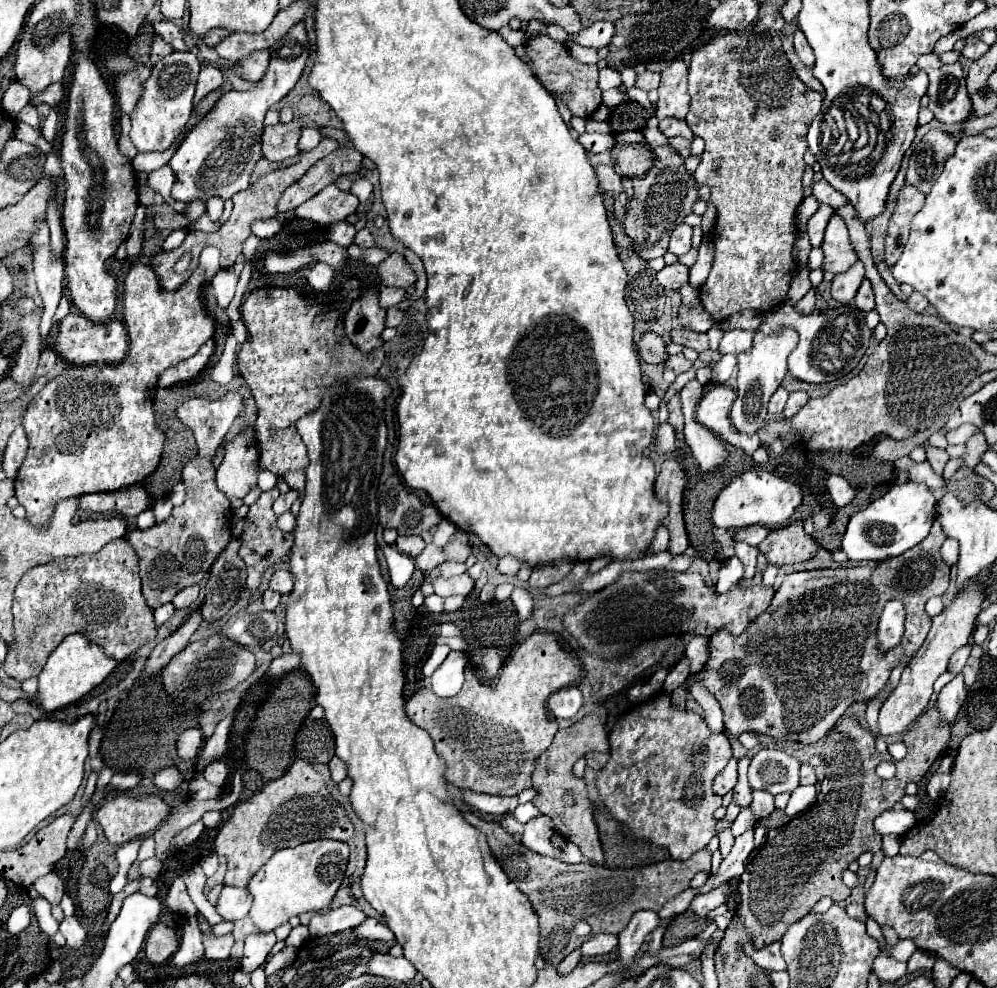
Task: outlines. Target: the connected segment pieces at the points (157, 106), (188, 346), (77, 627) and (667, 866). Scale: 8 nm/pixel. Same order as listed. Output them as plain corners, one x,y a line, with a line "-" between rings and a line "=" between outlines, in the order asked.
174,51
164,61
152,67
150,77
144,81
142,95
130,113
132,129
130,139
138,151
166,151
174,137
186,127
192,113
192,97
198,79
198,57
194,53
178,53
=
132,261
124,283
124,323
130,325
130,353
124,363
116,363
116,367
66,367
28,403
22,425
30,447
16,475
14,497
26,509
26,517
36,527
48,523
60,499
80,497
84,493
118,491
122,487
142,483
156,469
164,447
164,435
156,427
152,411
158,375
164,369
192,357
204,341
214,335
214,319
206,313
200,299
202,283
202,267
196,267
192,277
178,291
168,293
160,289
152,267
=
124,537
112,539
98,553
54,559
52,563
32,567
20,579
20,583
14,591
12,613
14,613
14,635
16,637
14,637
14,643
8,647
4,671
16,681
36,677
42,671
50,651
54,651
54,647
58,647
66,635
76,633
76,631
86,635
92,643
100,645
104,649
104,653
116,661
128,659
134,651
138,651
142,645
154,641
154,637
156,637
152,609
144,603
142,591
140,591
138,555
134,553
128,539
124,539
=
462,813
462,817
488,837
488,845
502,871
516,883
516,887
528,895
534,911
540,917
540,957
550,965
558,965
566,955
580,947
578,937
572,933
574,921
586,921
592,927
592,933
614,933
618,935
628,919
642,909
660,911
666,901
680,895
690,887
690,881
698,871
710,871
710,853
706,849
692,855
688,861
662,861
644,867
632,869
608,869
604,865
592,863
562,863
538,855
536,851
524,847
514,839
502,825
480,819
474,813

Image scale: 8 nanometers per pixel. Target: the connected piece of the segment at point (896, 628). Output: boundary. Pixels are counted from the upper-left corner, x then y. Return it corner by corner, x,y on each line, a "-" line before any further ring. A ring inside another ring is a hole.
890,601
886,603
880,623
878,623
878,639
880,639
880,649
886,651
900,643
904,631
904,607
900,601

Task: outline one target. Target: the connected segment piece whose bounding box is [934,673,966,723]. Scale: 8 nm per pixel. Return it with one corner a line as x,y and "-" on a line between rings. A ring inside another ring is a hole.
958,673
940,693
938,693
938,701
936,701
936,709
940,711
942,719
952,723
962,707
966,699
966,689
964,689
964,681
962,681
962,675

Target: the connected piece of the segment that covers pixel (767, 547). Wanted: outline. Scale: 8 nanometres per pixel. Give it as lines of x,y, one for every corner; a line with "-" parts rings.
794,521
768,533
768,537
758,545
758,549
762,549
762,553
768,557
768,563
798,563
810,559
816,553
818,545
810,535
804,533
802,525
804,521

